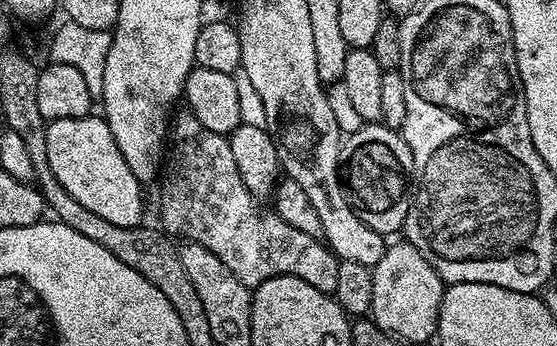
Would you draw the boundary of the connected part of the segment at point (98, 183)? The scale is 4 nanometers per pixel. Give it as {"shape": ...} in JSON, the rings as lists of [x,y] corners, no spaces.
{"shape":[[[88,115],[77,119],[57,119],[47,127],[47,150],[49,167],[57,175],[57,183],[85,207],[85,211],[94,211],[101,219],[117,223],[117,227],[133,227],[143,218],[144,186],[129,171],[113,131],[109,131],[106,120],[99,115]]]}

